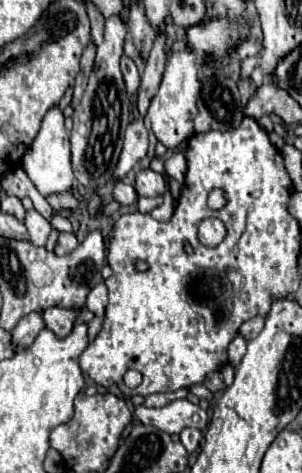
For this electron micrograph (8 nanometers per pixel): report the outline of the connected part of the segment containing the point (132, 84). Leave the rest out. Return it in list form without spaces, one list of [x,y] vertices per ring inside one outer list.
[[[127,55],[121,57],[121,71],[123,71],[123,77],[125,77],[125,85],[127,85],[127,91],[133,95],[139,87],[139,71],[133,63],[133,59],[129,59]]]

